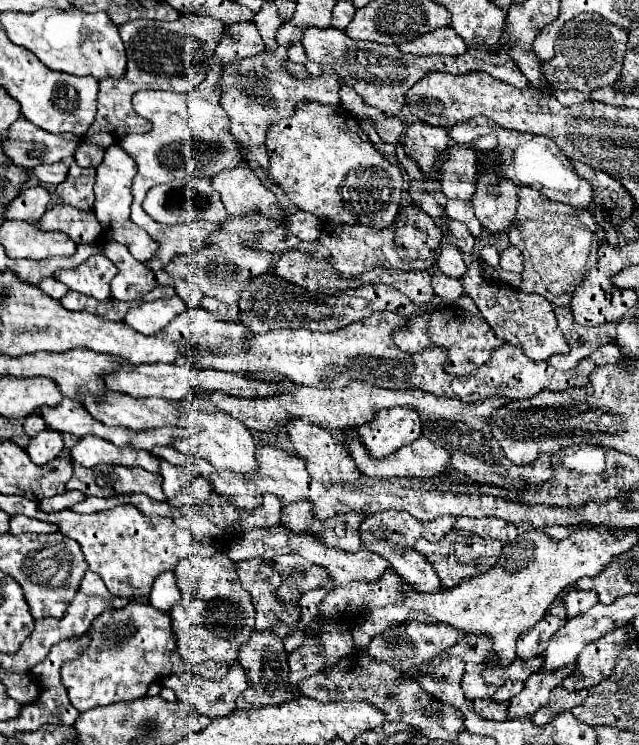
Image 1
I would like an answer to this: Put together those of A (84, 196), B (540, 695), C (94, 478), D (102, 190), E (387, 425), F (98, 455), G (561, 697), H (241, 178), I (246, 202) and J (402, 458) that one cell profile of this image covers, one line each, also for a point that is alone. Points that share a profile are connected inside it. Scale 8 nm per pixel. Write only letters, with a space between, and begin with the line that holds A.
A
B
C
D
E
F
G
H I
J

